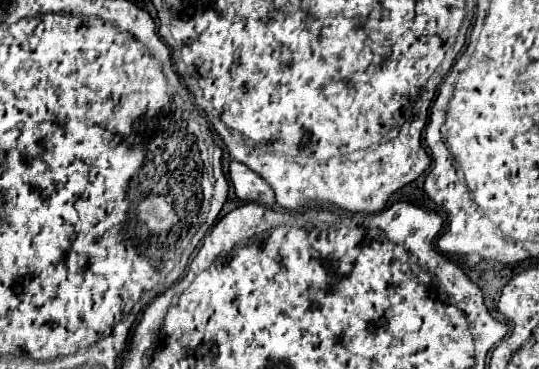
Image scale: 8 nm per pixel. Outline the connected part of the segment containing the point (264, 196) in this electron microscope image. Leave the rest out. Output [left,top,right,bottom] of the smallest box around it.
[229,162,275,206]

